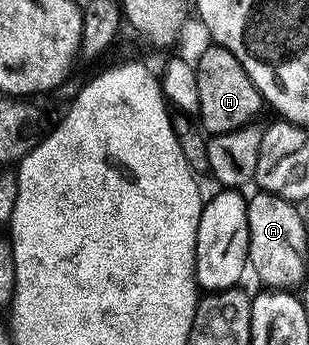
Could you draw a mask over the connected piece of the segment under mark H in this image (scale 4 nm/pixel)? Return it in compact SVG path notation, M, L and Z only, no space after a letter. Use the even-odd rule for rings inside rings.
M208 45L200 55L200 60L195 60L196 76L198 77L198 120L208 130L209 136L225 135L239 127L249 126L252 119L262 108L262 100L254 81L242 69L242 61L234 57L224 47Z

